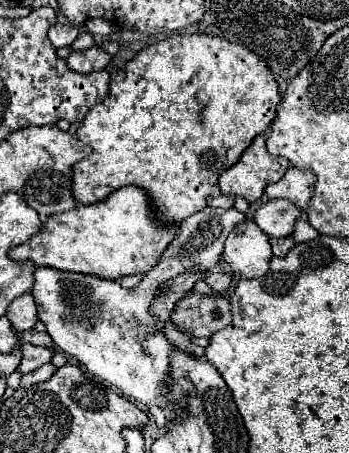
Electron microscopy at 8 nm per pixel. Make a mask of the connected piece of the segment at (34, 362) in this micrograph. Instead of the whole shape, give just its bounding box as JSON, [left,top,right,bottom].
[19,344,53,372]

